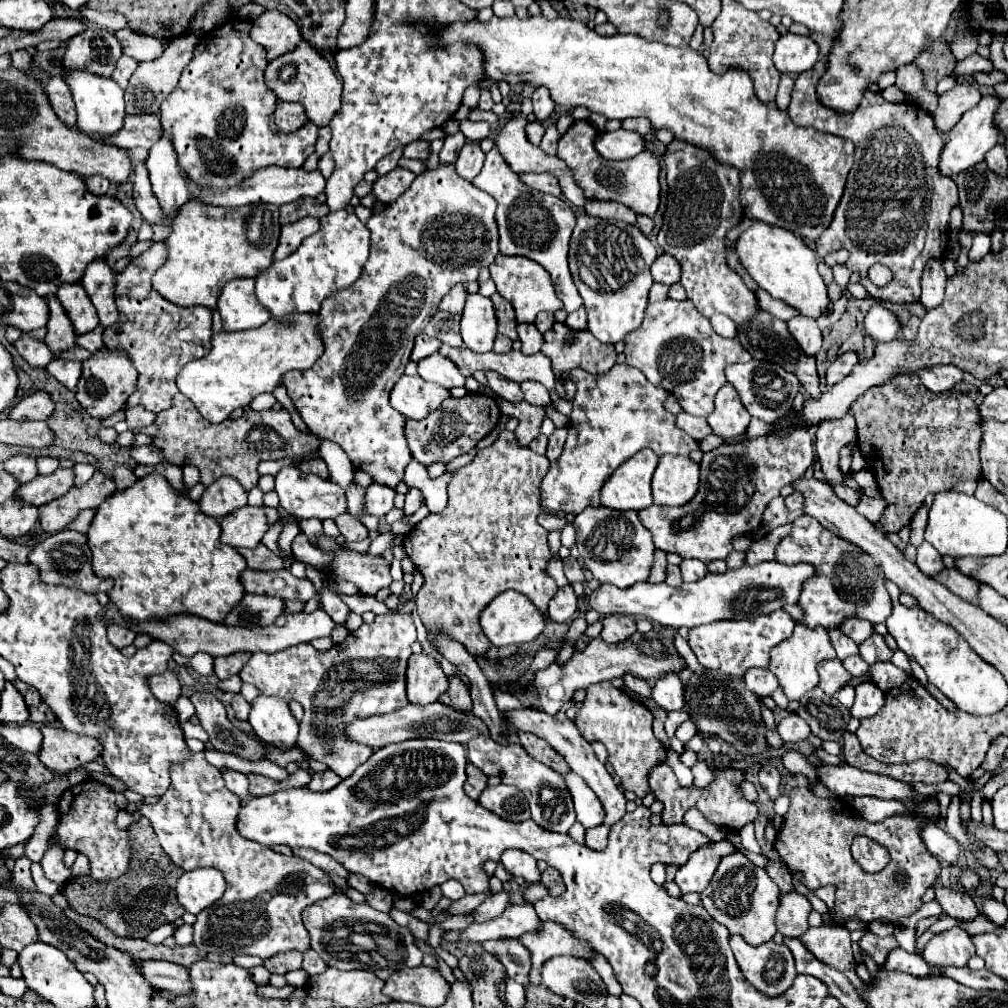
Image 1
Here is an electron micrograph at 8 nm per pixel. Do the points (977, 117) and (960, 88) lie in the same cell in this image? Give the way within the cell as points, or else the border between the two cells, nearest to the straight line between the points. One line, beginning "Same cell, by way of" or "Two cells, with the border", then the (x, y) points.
Two cells, with the border (946, 134), (957, 125), (961, 117), (969, 109), (972, 109), (979, 103), (982, 97)

